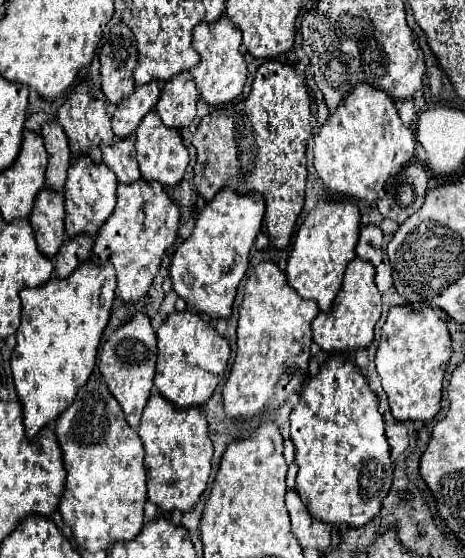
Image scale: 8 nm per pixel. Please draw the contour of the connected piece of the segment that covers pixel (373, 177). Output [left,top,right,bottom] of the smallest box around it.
[315,84,415,206]

